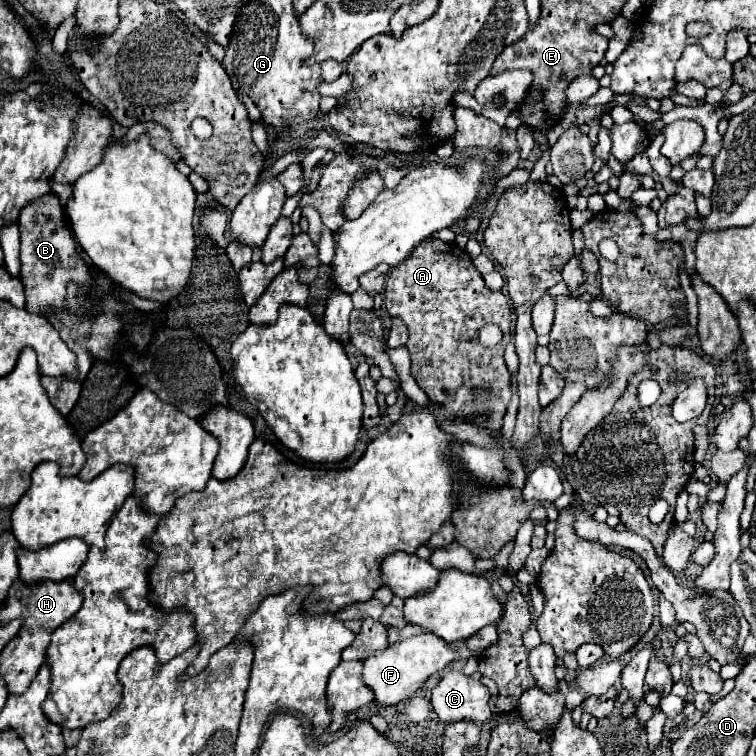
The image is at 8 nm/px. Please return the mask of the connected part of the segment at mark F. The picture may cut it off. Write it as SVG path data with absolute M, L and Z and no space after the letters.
M422 633L410 639L404 639L396 645L390 645L384 651L374 653L370 659L364 661L364 683L368 689L372 689L374 699L378 705L398 705L400 701L410 699L422 685L428 681L434 673L442 671L456 651L450 649L450 645L444 639L438 639L434 633Z

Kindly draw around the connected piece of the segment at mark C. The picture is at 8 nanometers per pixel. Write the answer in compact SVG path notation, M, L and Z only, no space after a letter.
M458 669L448 671L432 689L432 707L442 723L474 721L484 725L492 719L488 689Z

